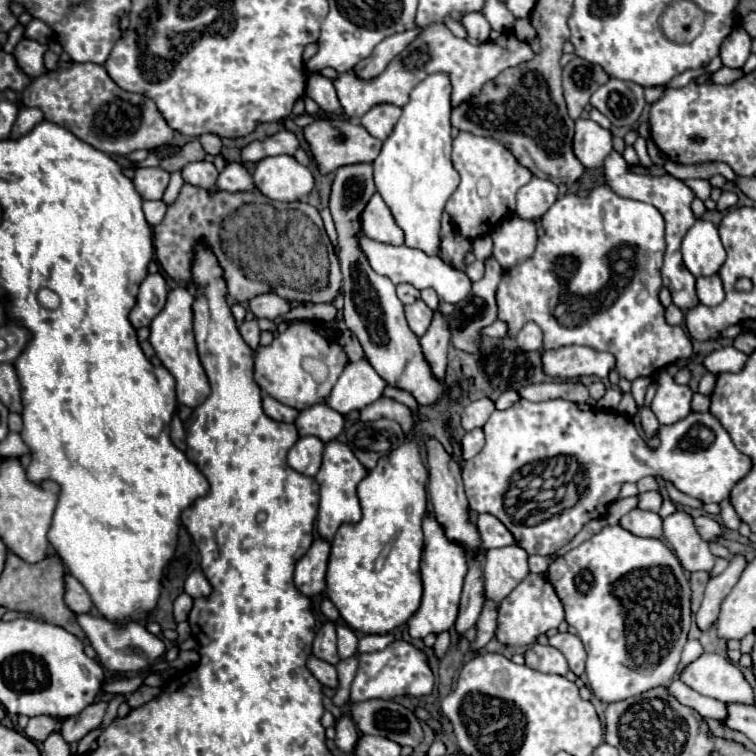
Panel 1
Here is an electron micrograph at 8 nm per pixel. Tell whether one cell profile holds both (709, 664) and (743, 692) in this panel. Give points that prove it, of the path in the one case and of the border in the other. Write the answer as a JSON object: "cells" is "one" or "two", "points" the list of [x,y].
{"cells":"one","points":[[718,686]]}

